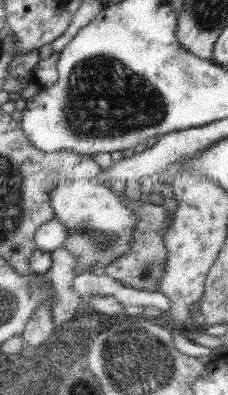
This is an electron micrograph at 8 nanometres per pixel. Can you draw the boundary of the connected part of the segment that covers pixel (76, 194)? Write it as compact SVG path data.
M95 179L59 183L49 192L49 205L54 219L67 230L64 249L77 259L77 265L83 270L101 272L105 264L128 253L135 215L121 203L118 194Z

